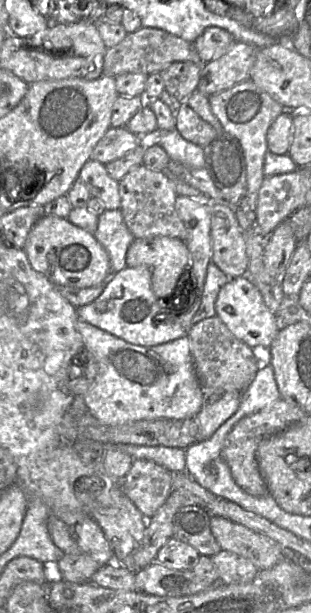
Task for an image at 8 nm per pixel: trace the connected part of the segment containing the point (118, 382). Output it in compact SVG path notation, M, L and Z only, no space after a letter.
M80 318L77 330L83 338L85 348L98 364L98 373L83 398L89 411L102 423L117 426L134 421L185 420L193 418L199 412L205 391L195 373L188 335L165 344L142 346L129 343Z

